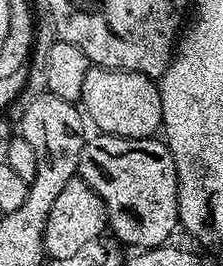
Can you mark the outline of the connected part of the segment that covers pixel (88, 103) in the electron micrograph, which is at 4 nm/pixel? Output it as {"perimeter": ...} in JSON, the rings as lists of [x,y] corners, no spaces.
{"perimeter":[[[89,66],[80,98],[82,111],[97,132],[127,139],[147,139],[162,127],[162,97],[157,80],[137,71]]]}

